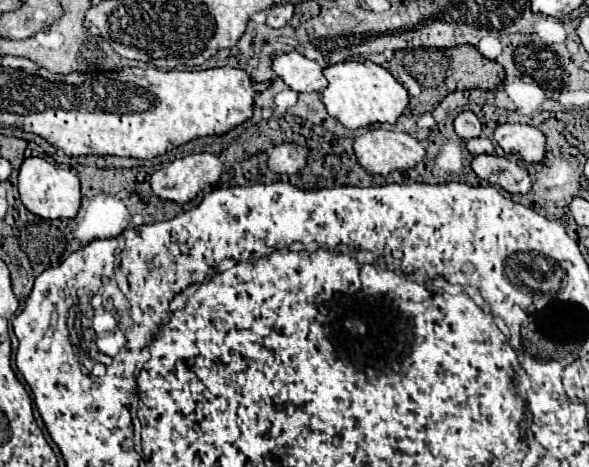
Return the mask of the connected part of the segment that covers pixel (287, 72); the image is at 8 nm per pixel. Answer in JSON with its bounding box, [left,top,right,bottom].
[273,51,327,91]

